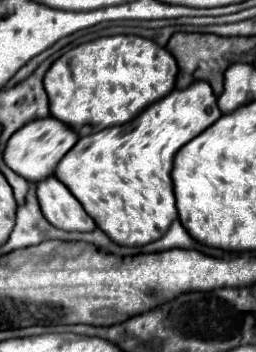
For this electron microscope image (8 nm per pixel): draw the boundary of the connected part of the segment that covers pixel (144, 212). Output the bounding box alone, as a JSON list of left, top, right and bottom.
[56,80,222,246]

